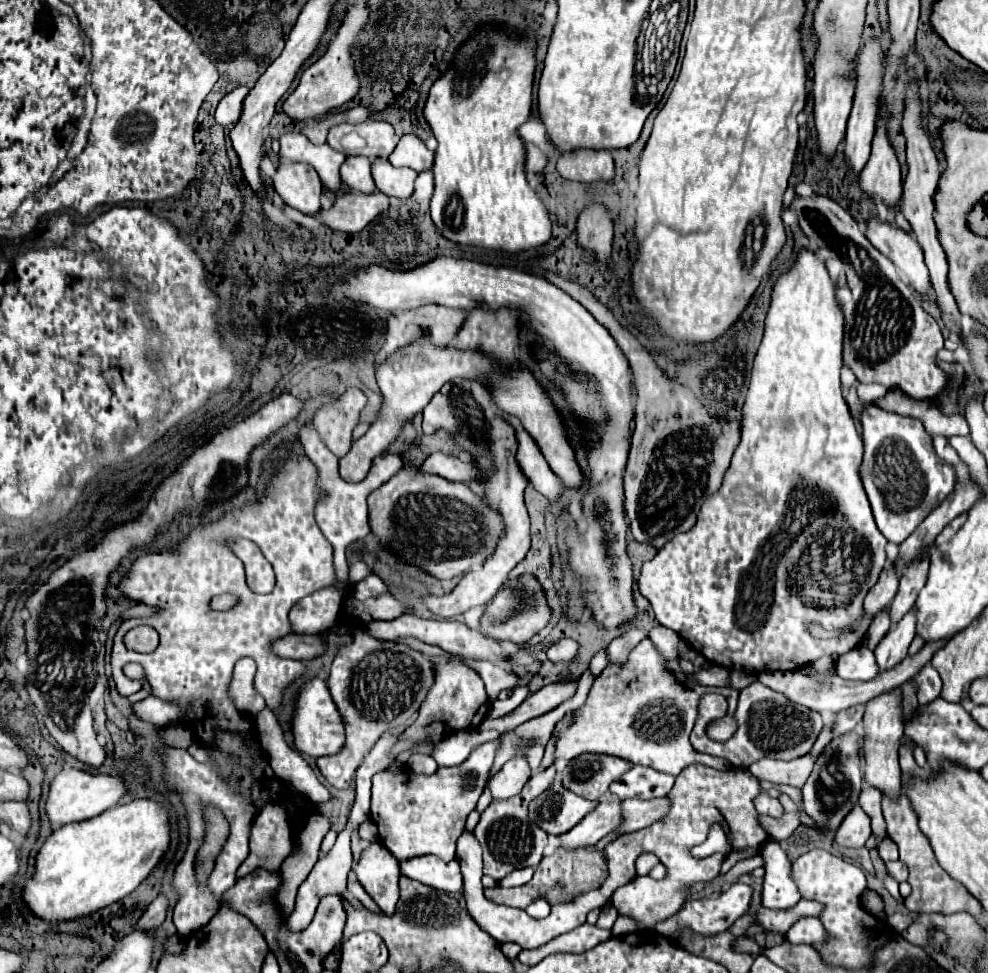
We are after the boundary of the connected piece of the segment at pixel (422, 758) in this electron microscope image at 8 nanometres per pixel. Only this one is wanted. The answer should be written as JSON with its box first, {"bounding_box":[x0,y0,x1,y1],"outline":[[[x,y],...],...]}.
{"bounding_box":[408,753,438,773],"outline":[[[414,753],[408,759],[408,765],[414,769],[414,773],[436,773],[438,765],[430,755],[424,753]]]}

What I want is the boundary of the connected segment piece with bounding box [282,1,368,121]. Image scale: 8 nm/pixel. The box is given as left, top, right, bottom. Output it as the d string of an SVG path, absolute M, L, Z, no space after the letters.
M360 1L356 5L356 9L350 9L346 13L346 21L340 27L336 39L330 43L326 55L302 73L298 87L284 101L282 109L290 119L294 119L294 121L310 121L312 119L314 121L320 115L328 113L330 109L336 109L336 107L340 107L340 105L344 105L356 97L356 93L360 91L360 83L358 83L358 77L354 73L350 49L354 45L354 37L358 37L358 33L362 31L362 25L366 25L364 23L366 17L368 17L368 9L364 9Z

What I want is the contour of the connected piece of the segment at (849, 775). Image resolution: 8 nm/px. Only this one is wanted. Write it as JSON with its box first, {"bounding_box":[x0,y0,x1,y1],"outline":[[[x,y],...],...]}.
{"bounding_box":[802,731,862,831],"outline":[[[848,731],[832,739],[824,751],[818,755],[814,771],[810,773],[802,793],[804,793],[804,811],[816,821],[822,831],[836,831],[846,813],[858,803],[862,791],[862,771],[860,771],[860,735]]]}

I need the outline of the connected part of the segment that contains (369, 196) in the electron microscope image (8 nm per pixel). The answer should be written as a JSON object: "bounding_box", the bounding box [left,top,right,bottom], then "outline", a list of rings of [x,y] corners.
{"bounding_box":[312,189,388,233],"outline":[[[378,189],[372,193],[352,191],[338,195],[328,211],[320,209],[320,213],[314,213],[312,217],[316,217],[334,231],[358,233],[384,209],[388,209],[388,197],[382,191]]]}

